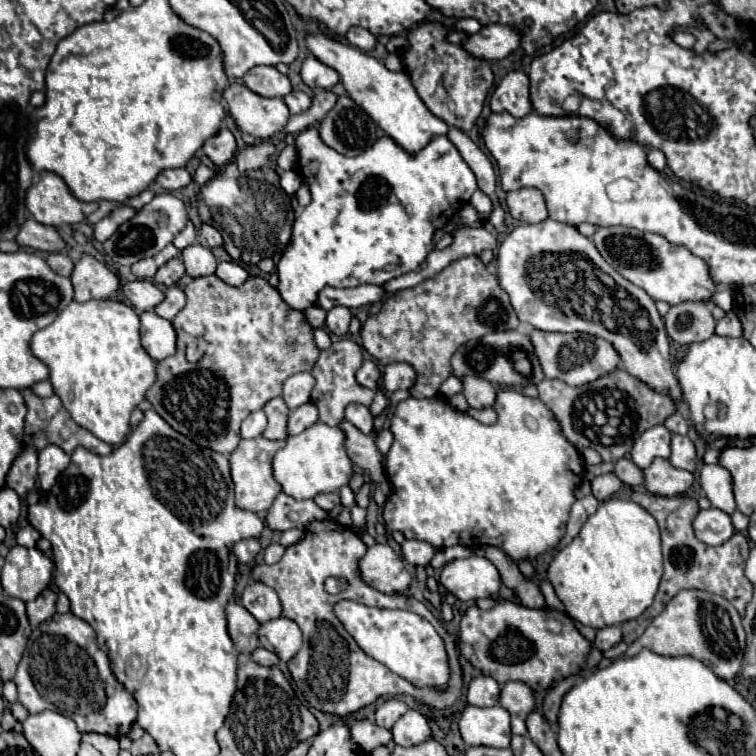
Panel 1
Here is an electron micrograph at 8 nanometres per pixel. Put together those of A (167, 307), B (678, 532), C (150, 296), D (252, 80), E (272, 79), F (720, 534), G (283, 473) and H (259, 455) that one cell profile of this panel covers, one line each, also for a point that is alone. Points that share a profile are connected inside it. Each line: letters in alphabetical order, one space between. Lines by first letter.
A
B
C
D E
F
G
H

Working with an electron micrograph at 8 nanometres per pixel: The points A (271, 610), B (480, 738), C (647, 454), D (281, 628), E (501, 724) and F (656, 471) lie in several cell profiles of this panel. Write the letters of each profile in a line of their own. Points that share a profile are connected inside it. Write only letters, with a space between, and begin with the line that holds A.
A
B E
C
D
F

